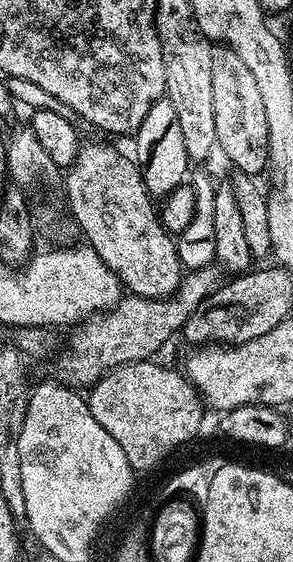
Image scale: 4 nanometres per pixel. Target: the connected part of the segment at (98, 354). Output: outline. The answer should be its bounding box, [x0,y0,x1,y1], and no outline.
[60,266,222,387]

